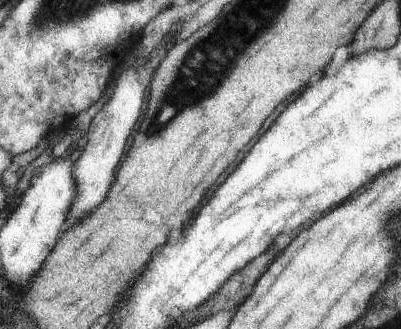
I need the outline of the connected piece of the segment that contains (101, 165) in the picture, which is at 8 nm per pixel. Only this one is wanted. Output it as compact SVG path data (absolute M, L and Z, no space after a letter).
M125 68L115 83L111 98L92 120L87 132L88 143L82 155L75 161L74 177L78 186L77 194L72 200L62 232L75 227L79 220L82 221L91 215L100 204L105 202L106 196L115 182L116 172L120 167L119 164L122 163L123 154L127 152L129 136L133 134L135 122L141 118L147 87L141 82L137 68Z

